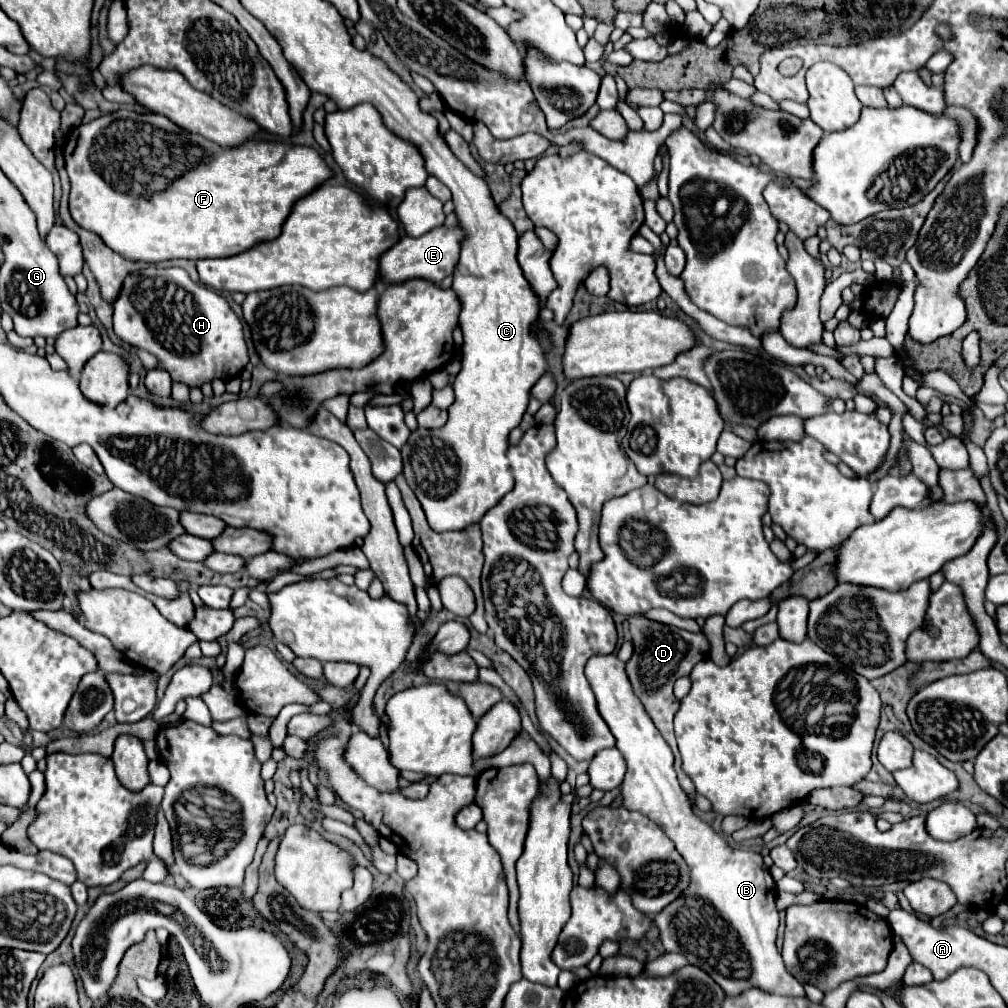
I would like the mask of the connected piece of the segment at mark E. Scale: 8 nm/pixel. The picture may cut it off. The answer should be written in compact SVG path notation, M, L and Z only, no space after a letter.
M440 225L422 237L408 237L408 235L402 237L392 249L388 249L380 257L382 281L388 285L388 283L404 283L408 279L422 277L422 279L440 283L444 277L448 277L454 271L462 241L464 241L464 229L460 225L454 225L454 227Z

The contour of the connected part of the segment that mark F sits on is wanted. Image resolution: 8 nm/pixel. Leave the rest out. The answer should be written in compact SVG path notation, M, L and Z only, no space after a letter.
M120 109L110 115L98 117L90 123L84 123L78 129L72 129L66 135L66 139L68 141L64 143L64 163L66 163L66 171L70 175L70 185L72 185L70 213L72 213L74 221L78 225L82 225L84 229L92 229L94 233L98 233L102 237L102 241L110 249L116 249L120 255L134 259L134 261L148 261L148 263L158 263L158 261L166 261L166 259L228 257L228 255L244 253L258 243L272 241L282 233L282 225L288 219L294 203L298 199L302 199L304 195L310 195L322 183L326 183L328 179L334 177L332 169L324 163L324 159L320 157L320 153L314 147L292 145L292 143L284 143L284 141L258 141L258 139L248 139L248 141L244 141L244 145L238 145L238 147L220 147L220 145L204 139L198 133L190 133L190 131L178 127L176 123L172 123L170 119L166 119L164 115L158 115L158 113L138 113L138 111Z

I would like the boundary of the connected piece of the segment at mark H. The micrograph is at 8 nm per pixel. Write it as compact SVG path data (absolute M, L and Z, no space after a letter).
M146 267L142 271L134 271L124 279L122 291L114 303L114 333L126 343L150 351L160 359L160 369L168 369L172 381L182 381L188 387L200 387L212 379L236 377L248 363L248 347L244 341L244 329L232 307L224 297L214 293L212 289L194 283L188 273L180 267L158 269Z

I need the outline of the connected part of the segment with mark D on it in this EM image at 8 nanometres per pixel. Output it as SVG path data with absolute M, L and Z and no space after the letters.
M636 615L636 617L630 617L630 633L632 633L632 643L634 643L634 655L632 659L626 663L626 673L628 673L628 679L632 683L632 689L636 693L636 697L642 701L646 713L652 717L652 721L656 723L658 731L662 733L662 737L668 741L668 745L672 747L674 751L674 757L676 757L676 763L674 763L674 769L678 773L678 781L680 785L686 789L688 797L692 799L692 793L694 793L694 785L690 781L690 777L684 773L682 769L682 761L680 761L680 753L676 749L676 739L674 739L674 727L672 727L672 719L678 711L678 699L674 697L672 693L672 685L678 677L684 677L684 675L690 675L692 667L702 661L702 659L708 659L708 653L710 653L710 643L708 639L702 635L702 633L690 633L690 631L684 631L684 629L678 629L678 627L670 627L670 625L662 625L662 623L656 623L656 621L650 621L642 615Z

